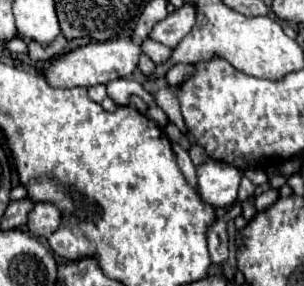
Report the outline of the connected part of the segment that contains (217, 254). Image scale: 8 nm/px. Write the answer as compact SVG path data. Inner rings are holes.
M226 217L218 219L208 231L208 249L215 265L222 265L228 259L228 233L226 233Z

